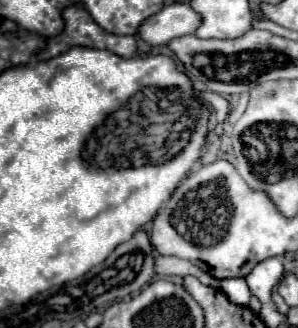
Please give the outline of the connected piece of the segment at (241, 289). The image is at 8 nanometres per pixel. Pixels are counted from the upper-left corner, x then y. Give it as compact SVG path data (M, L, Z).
M229 278L229 280L221 280L221 290L225 292L225 296L237 304L237 306L249 306L249 298L251 298L251 292L249 292L249 286L243 278Z

